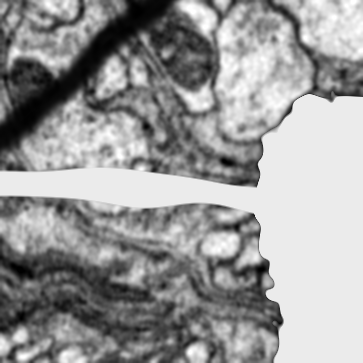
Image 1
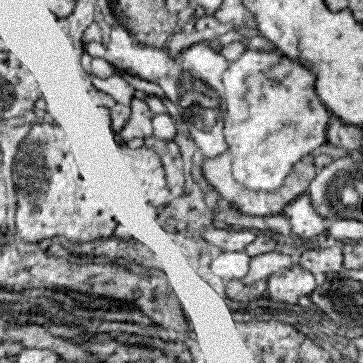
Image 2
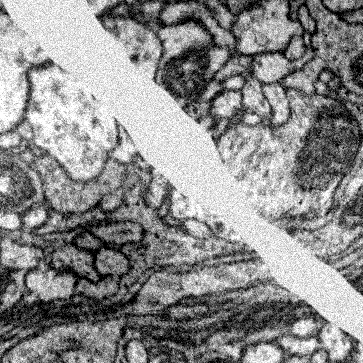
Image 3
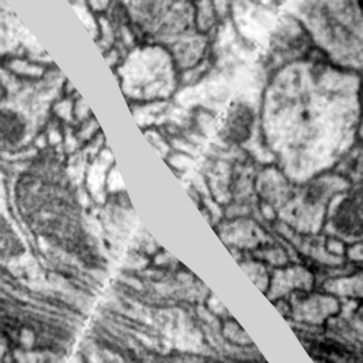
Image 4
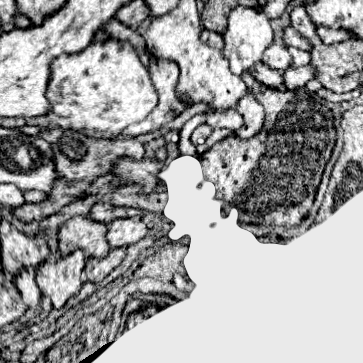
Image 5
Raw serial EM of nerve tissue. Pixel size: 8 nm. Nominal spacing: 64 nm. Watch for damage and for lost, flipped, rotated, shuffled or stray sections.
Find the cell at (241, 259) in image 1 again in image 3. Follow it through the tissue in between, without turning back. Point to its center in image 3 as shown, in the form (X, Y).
(70, 258)

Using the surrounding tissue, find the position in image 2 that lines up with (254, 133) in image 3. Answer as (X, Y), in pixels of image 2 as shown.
(136, 157)

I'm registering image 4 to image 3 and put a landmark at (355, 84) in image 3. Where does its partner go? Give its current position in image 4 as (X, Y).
(26, 145)

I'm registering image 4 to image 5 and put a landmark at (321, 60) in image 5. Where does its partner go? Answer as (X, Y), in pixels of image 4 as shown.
(36, 105)

